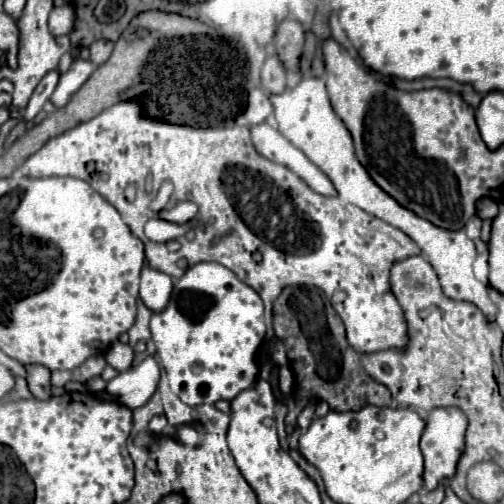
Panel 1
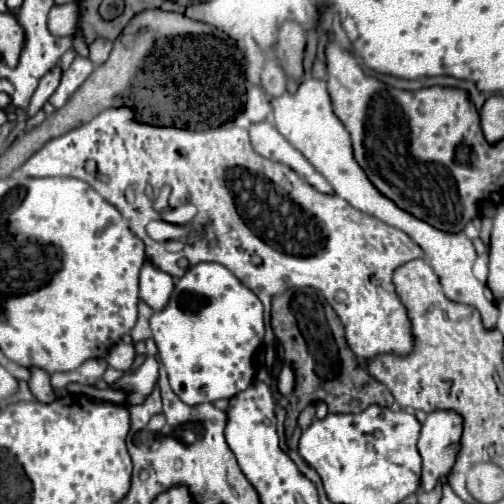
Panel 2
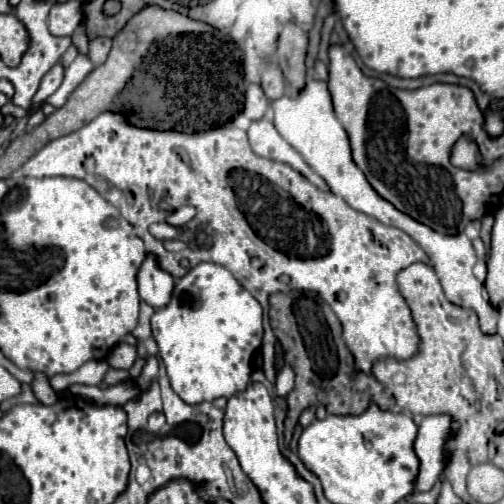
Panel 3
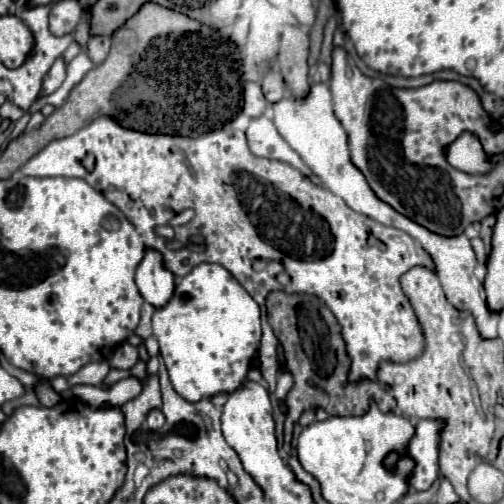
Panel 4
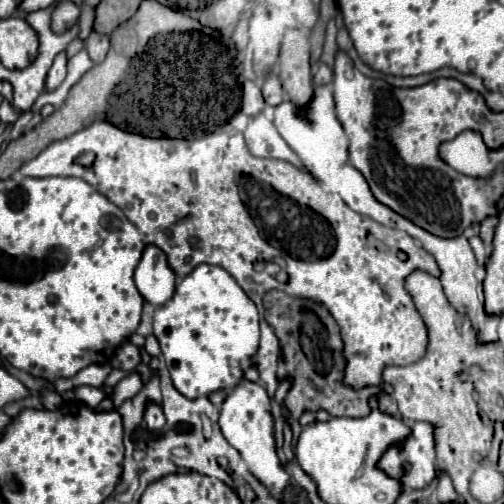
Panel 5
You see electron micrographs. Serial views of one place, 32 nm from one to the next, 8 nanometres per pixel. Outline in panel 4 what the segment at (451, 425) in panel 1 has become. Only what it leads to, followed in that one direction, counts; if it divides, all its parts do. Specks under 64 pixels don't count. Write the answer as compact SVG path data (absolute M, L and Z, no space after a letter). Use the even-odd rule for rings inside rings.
M420 420L416 424L416 434L410 442L410 456L416 460L418 468L410 478L409 490L428 490L438 478L438 450L442 430L444 420Z

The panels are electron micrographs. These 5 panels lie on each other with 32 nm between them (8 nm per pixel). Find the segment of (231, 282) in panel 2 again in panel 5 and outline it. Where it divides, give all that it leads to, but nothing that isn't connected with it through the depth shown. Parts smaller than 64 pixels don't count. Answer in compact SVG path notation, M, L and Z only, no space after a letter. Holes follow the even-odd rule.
M200 264L188 276L184 276L176 284L174 296L164 306L156 308L152 324L174 388L190 400L218 390L230 390L244 380L244 372L252 364L260 340L260 316L256 304L224 268L212 264Z

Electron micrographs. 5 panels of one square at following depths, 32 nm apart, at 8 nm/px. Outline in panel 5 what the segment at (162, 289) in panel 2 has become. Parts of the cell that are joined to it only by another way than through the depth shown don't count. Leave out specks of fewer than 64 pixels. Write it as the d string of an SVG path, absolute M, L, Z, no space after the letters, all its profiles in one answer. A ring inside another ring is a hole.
M146 246L140 264L136 266L136 288L142 298L152 306L162 306L172 298L176 276L172 268L168 268L166 256L156 246Z

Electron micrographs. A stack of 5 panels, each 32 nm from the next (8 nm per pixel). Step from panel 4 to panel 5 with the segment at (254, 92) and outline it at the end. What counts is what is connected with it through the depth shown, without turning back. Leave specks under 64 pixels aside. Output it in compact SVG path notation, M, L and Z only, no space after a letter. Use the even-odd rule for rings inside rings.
M244 82L242 86L242 110L246 116L256 116L264 110L266 102L262 98L262 92L260 92L260 84L258 82Z

